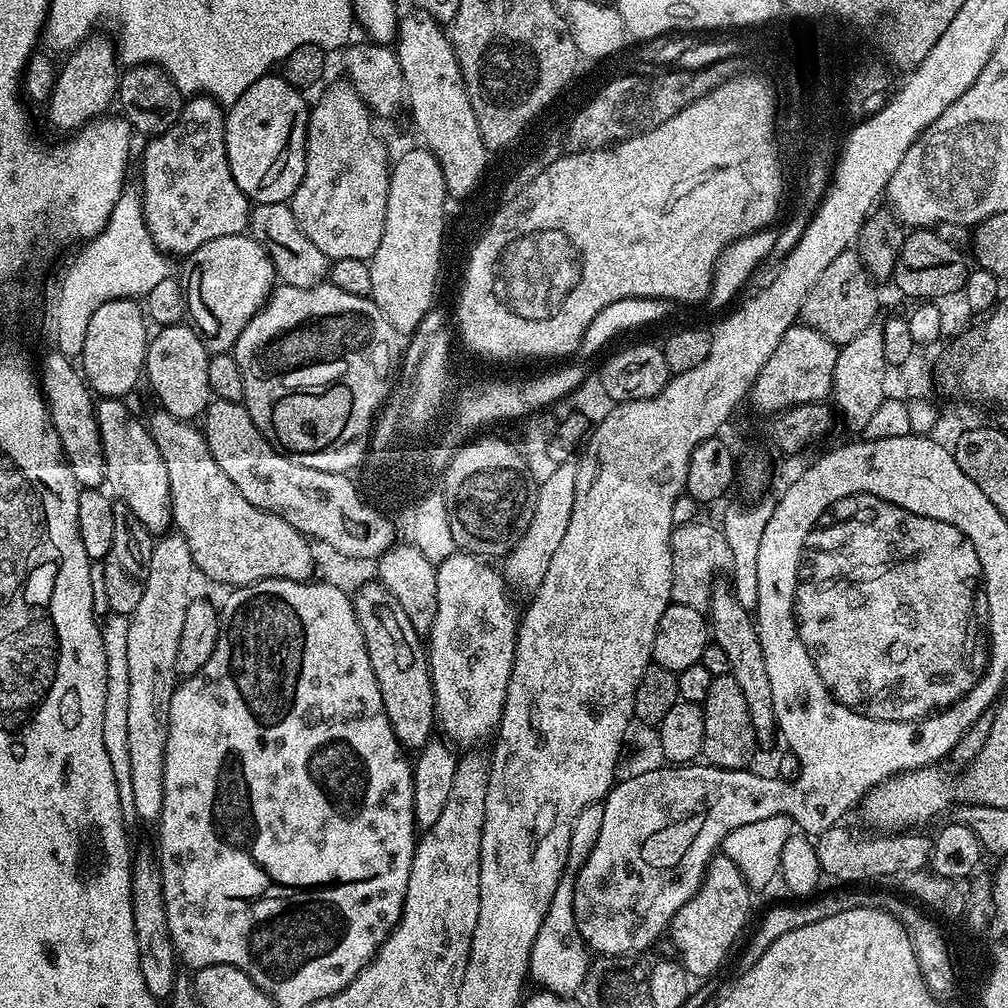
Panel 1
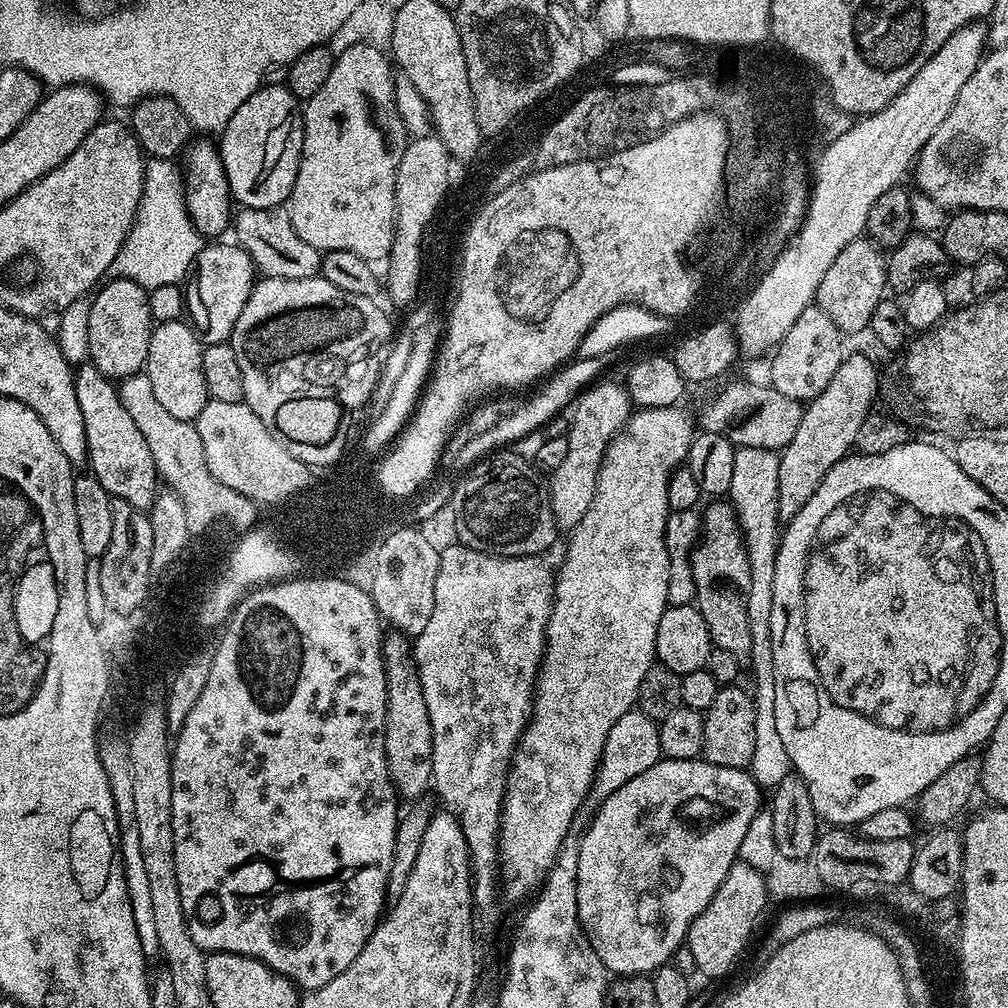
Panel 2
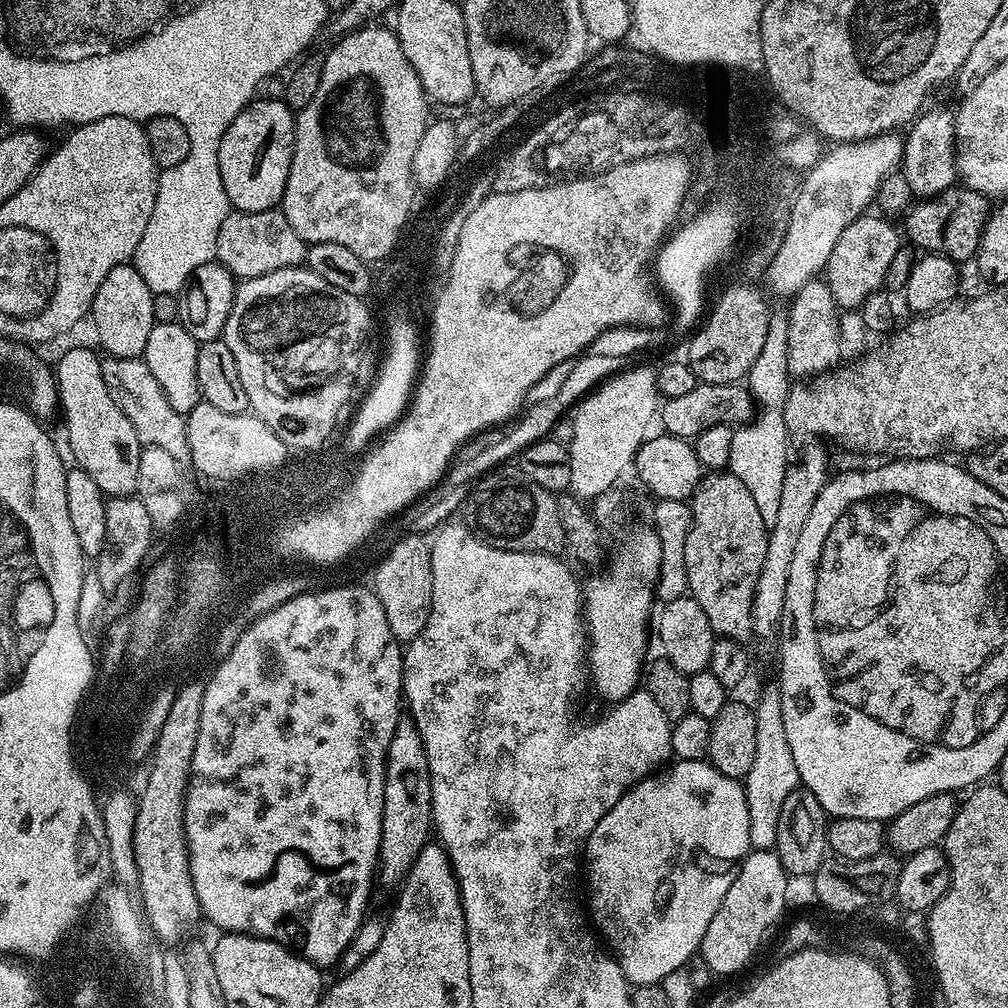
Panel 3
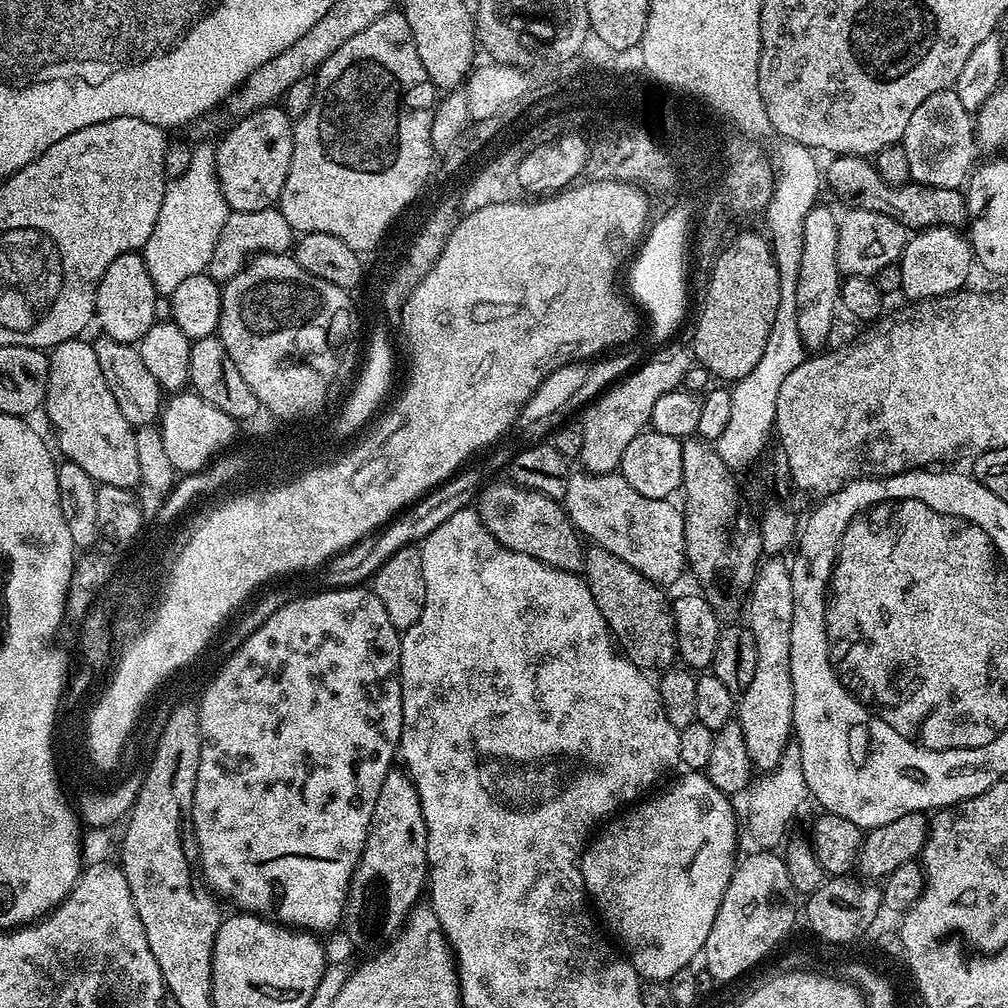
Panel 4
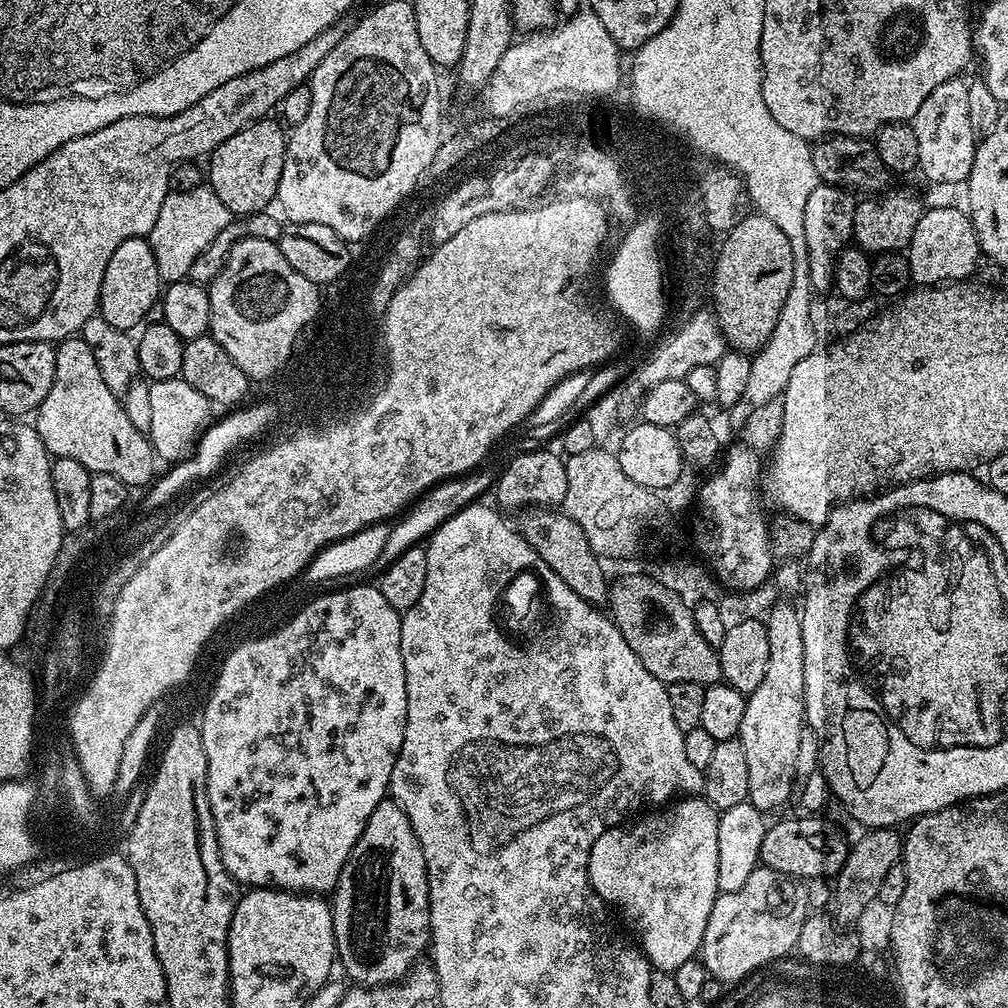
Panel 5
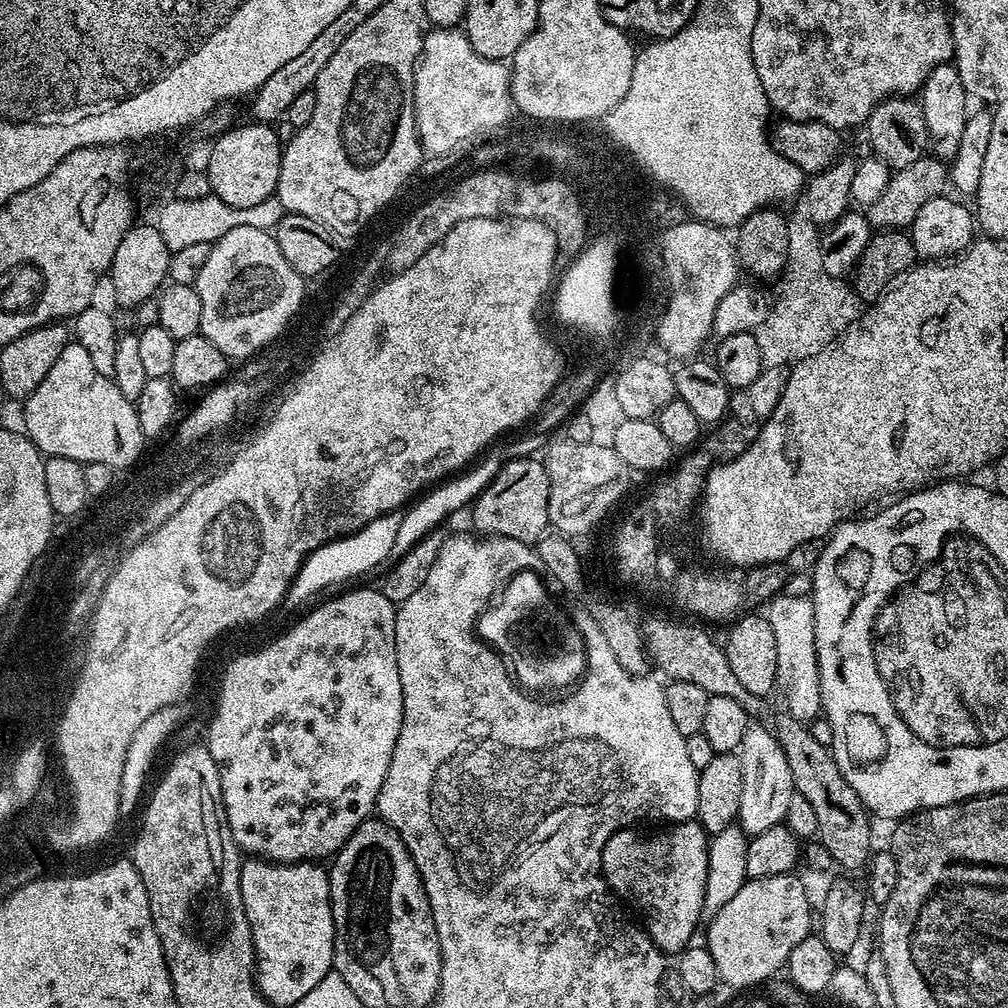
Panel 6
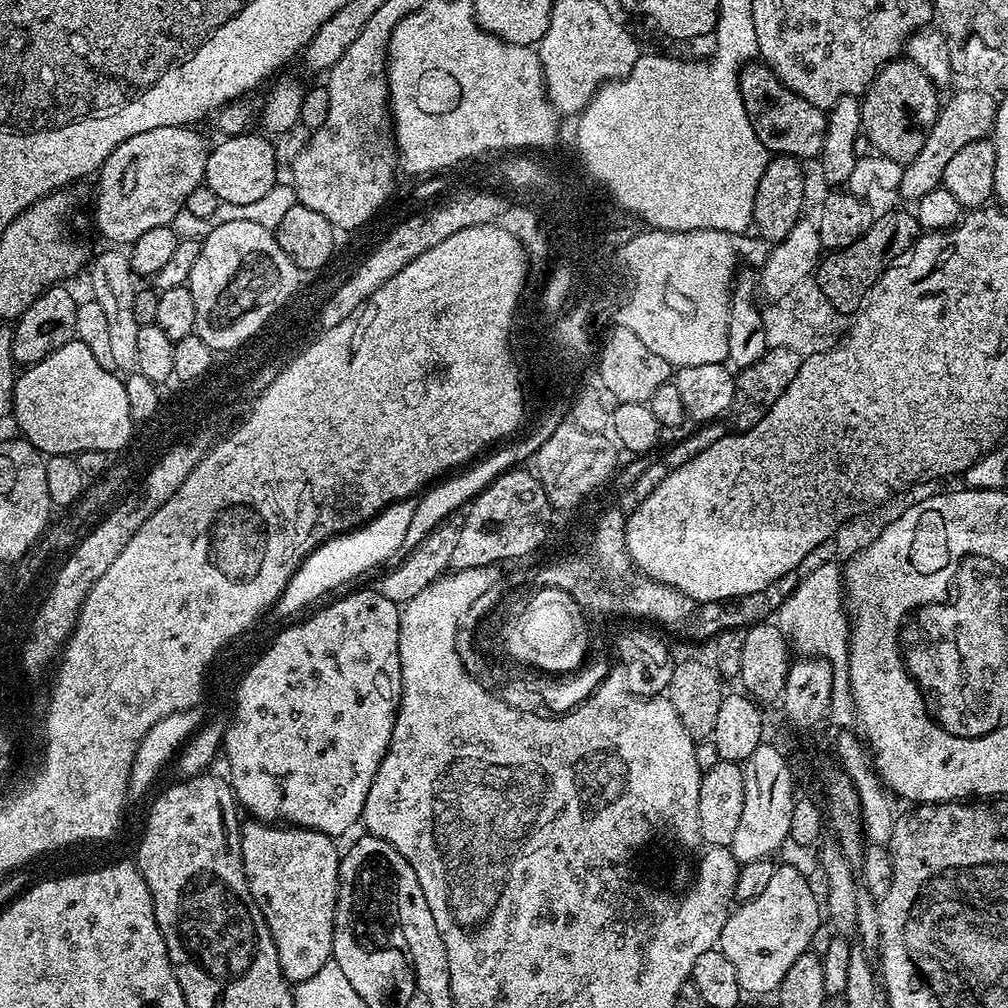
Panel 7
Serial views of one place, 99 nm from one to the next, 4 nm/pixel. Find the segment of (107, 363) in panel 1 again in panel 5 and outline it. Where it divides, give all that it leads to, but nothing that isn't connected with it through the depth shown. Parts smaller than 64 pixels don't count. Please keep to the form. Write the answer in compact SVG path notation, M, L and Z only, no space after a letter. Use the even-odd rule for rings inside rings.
M145 237L130 238L114 250L110 262L106 265L106 274L102 274L102 290L98 314L111 326L132 330L135 324L145 323L144 315L150 306L158 303L162 296L162 281L155 261L154 250Z

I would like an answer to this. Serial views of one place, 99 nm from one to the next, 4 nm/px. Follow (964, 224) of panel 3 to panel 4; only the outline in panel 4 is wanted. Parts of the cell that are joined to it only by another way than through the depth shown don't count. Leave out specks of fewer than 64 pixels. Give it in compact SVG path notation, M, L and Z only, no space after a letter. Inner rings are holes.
M833 155L832 160L826 164L826 184L832 187L832 192L848 208L861 208L862 210L874 210L880 214L893 216L900 224L909 230L921 230L930 227L950 227L959 229L963 220L969 219L968 202L965 193L959 187L936 187L934 185L922 185L909 182L898 186L893 186L878 174L875 163L866 156L838 156Z

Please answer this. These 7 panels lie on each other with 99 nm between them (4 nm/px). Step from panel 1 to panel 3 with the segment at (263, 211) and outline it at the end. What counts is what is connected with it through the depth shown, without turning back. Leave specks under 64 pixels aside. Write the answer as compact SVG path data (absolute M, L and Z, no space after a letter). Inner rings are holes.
M229 211L226 222L222 222L222 230L218 230L218 246L216 260L228 269L233 277L240 280L258 278L262 274L270 274L283 268L298 268L305 263L308 245L286 222L283 211L237 212Z

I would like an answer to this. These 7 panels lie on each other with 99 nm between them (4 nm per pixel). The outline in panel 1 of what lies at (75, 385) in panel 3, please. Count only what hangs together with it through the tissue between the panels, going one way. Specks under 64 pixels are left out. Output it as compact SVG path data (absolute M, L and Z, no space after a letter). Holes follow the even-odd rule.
M100 398L95 401L98 434L102 438L102 450L106 458L105 481L116 500L126 502L142 522L147 532L164 534L173 527L170 478L166 478L166 462L158 454L154 438L150 438L147 423L139 420L120 398ZM112 484L112 488L111 488Z

